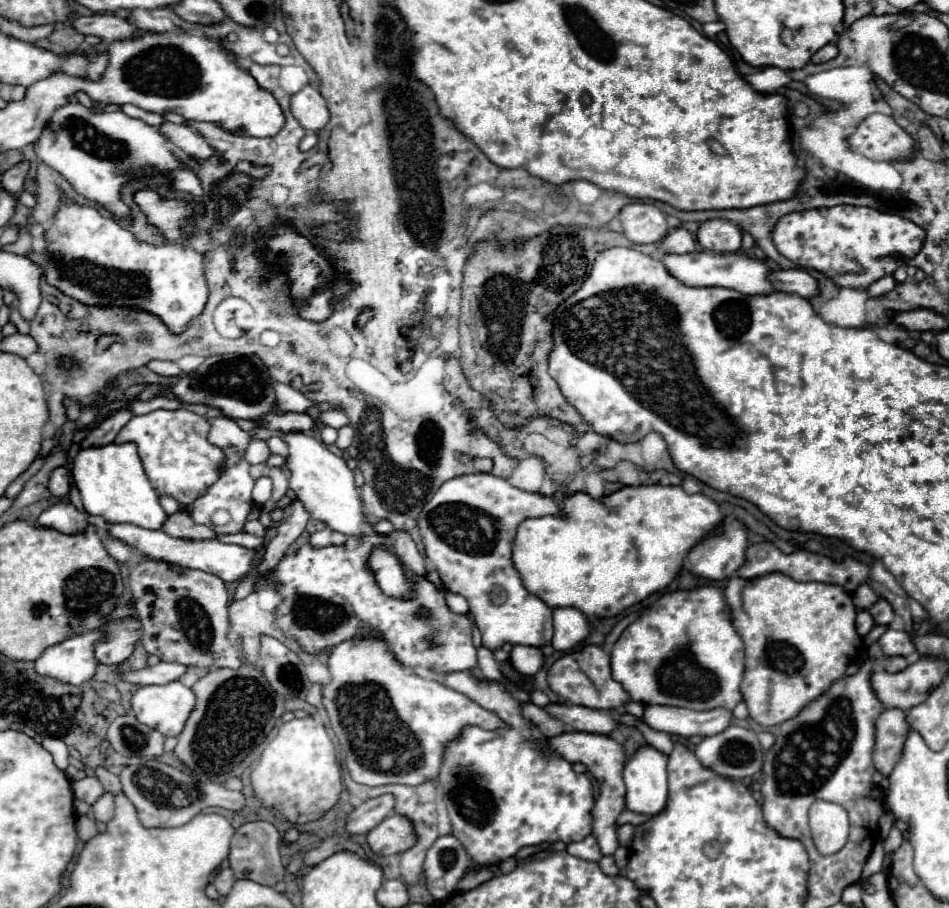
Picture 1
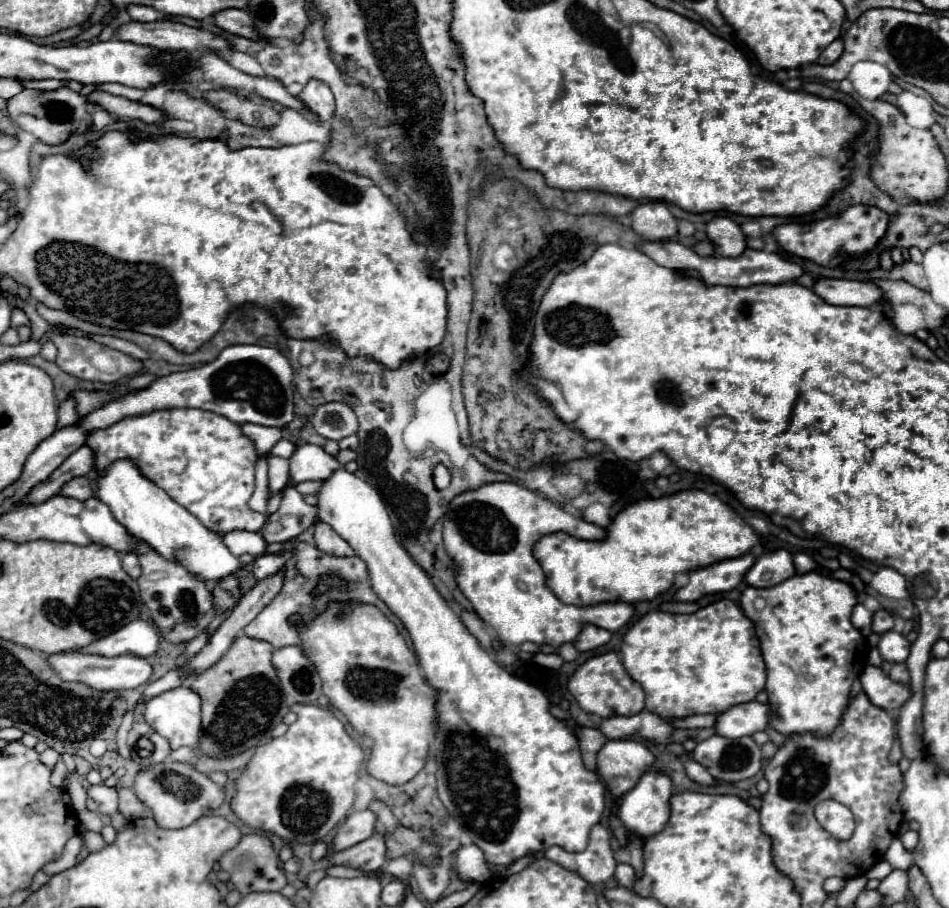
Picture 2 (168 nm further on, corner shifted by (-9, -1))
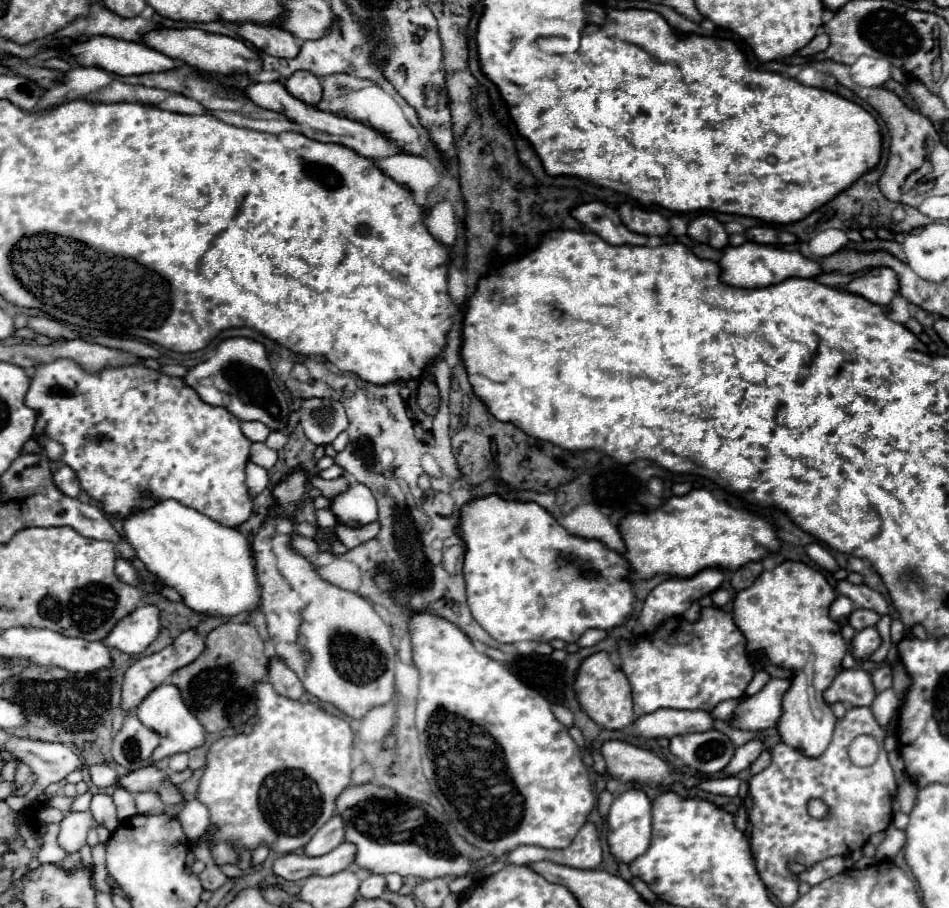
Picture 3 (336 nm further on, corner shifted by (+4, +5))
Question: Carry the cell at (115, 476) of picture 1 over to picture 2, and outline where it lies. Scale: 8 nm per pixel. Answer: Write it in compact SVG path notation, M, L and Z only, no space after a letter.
M129 459L115 461L107 469L107 475L97 479L97 497L109 505L113 517L133 537L147 543L163 559L183 565L199 581L221 581L227 575L235 575L243 569L239 557L227 549L219 533L205 527L195 515L175 503L163 489L145 479Z

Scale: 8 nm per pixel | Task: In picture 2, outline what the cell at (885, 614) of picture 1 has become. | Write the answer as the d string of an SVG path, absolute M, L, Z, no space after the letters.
M879 609L873 613L873 623L871 623L871 629L873 633L885 633L885 631L891 631L893 629L893 615L885 609Z

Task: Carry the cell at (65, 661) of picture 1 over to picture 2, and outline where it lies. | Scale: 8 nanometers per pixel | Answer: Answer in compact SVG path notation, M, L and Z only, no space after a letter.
M135 619L129 625L121 627L117 633L95 641L93 645L81 649L83 653L101 653L105 657L115 657L123 653L133 653L137 657L149 657L159 649L161 635L159 629L143 619Z

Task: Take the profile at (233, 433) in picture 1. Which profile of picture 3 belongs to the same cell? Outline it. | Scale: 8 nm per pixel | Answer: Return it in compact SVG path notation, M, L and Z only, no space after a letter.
M244 421L242 431L250 441L266 441L266 437L270 433L270 429L260 421Z

